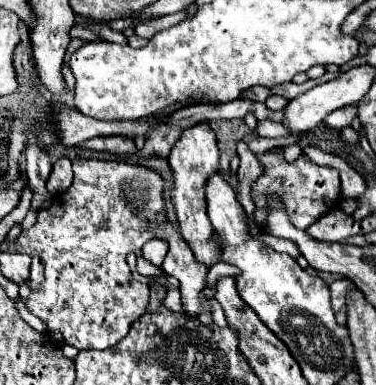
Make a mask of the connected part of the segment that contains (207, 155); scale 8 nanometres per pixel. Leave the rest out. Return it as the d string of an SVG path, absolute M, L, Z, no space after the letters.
M209 122L195 124L187 130L183 130L181 138L175 142L171 154L169 154L169 166L173 170L173 206L177 210L177 220L181 228L183 240L189 244L193 250L195 258L203 262L205 266L211 266L219 262L219 248L211 242L213 236L213 226L207 216L207 204L205 204L205 182L209 176L217 172L217 162L219 162L219 150L215 142L215 134L209 126Z

